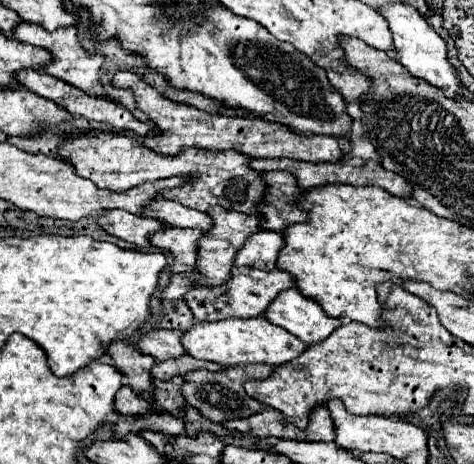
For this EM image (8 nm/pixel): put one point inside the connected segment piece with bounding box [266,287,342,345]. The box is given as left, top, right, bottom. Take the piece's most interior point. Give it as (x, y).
(304, 317)

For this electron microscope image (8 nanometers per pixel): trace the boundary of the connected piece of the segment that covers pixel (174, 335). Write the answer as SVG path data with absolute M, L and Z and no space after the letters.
M152 329L150 333L140 337L138 349L146 355L152 355L156 361L176 359L186 355L182 345L182 331L176 329Z

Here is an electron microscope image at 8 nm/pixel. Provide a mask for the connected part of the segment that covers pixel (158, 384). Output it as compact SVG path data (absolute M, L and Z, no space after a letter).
M174 377L170 381L158 381L158 379L154 379L152 397L156 399L158 407L164 409L170 415L184 417L186 399L182 399L182 385L184 385L184 377Z

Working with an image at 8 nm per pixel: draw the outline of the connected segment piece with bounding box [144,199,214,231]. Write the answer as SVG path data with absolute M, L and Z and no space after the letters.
M154 199L144 209L144 215L160 219L162 223L166 223L170 227L196 227L202 231L210 231L214 225L212 217L208 213L178 205L176 201L170 201L170 199Z

